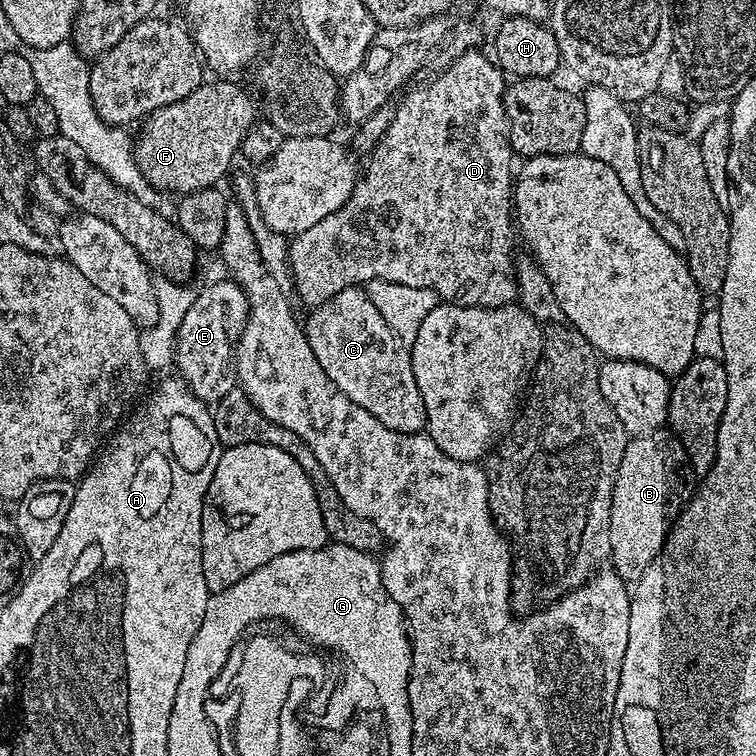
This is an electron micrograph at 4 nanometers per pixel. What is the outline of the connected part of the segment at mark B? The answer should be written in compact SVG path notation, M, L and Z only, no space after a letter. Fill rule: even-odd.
M653 430L645 432L642 436L632 436L629 439L626 450L622 454L622 462L618 462L618 474L614 478L614 490L612 491L612 501L610 502L610 568L611 571L617 572L626 582L635 582L642 578L642 574L646 574L646 570L650 566L650 562L654 562L654 558L662 550L662 546L668 537L668 531L671 530L673 524L676 523L676 517L680 515L685 504L692 499L694 495L694 473L692 467L688 465L688 455L682 446L682 442L678 442L678 438L670 430Z

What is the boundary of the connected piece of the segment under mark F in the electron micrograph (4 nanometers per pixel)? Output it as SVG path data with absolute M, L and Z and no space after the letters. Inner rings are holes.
M212 79L200 84L194 94L186 94L182 102L154 110L139 125L140 133L134 136L136 164L154 188L183 194L217 187L232 159L237 159L247 132L257 125L257 97L235 84L235 79Z

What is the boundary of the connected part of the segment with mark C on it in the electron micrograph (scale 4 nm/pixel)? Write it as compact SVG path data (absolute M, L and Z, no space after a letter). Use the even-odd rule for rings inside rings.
M363 287L343 288L338 294L307 313L304 333L318 358L318 366L326 370L330 382L358 402L362 410L370 410L382 426L399 432L419 432L426 424L426 410L418 382L412 369L412 354L386 326L386 318L378 314L378 306L370 302Z

